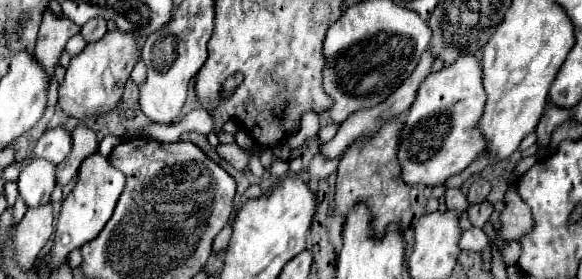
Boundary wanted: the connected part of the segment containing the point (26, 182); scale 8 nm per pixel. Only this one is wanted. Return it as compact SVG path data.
M35 158L19 174L19 196L27 208L37 208L51 202L51 192L55 188L55 166L41 158Z

